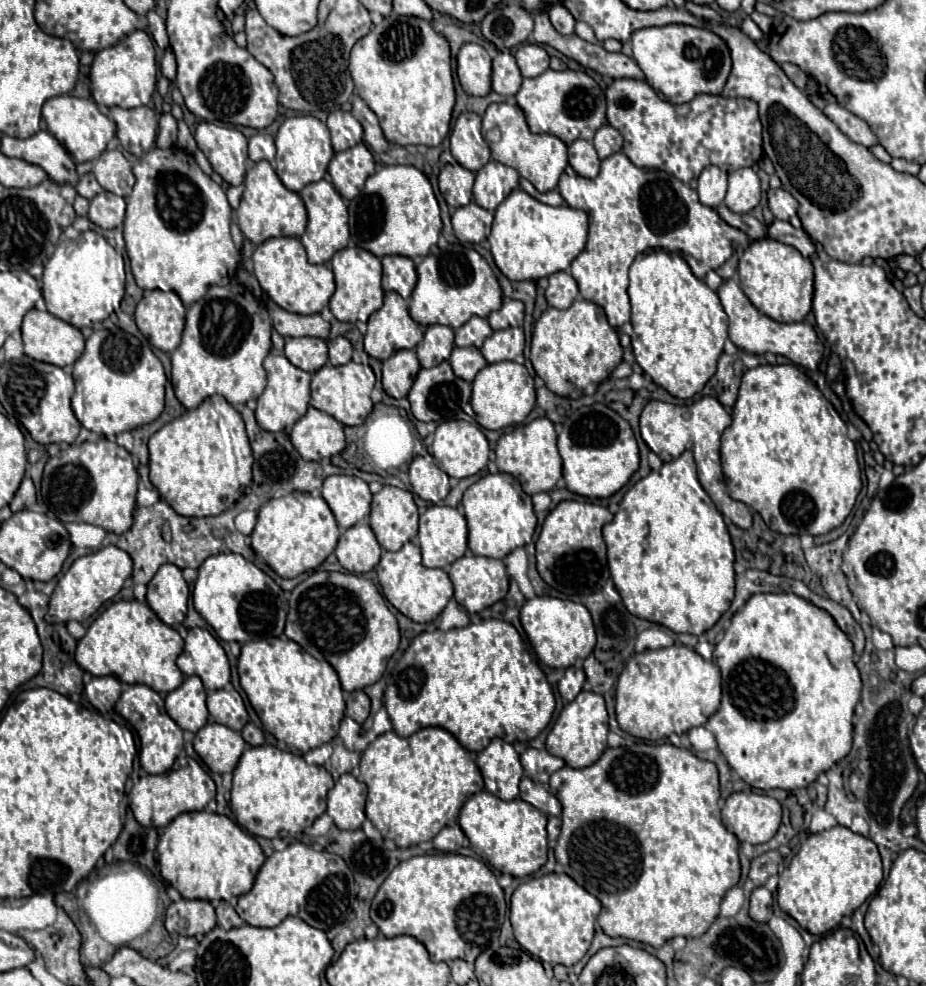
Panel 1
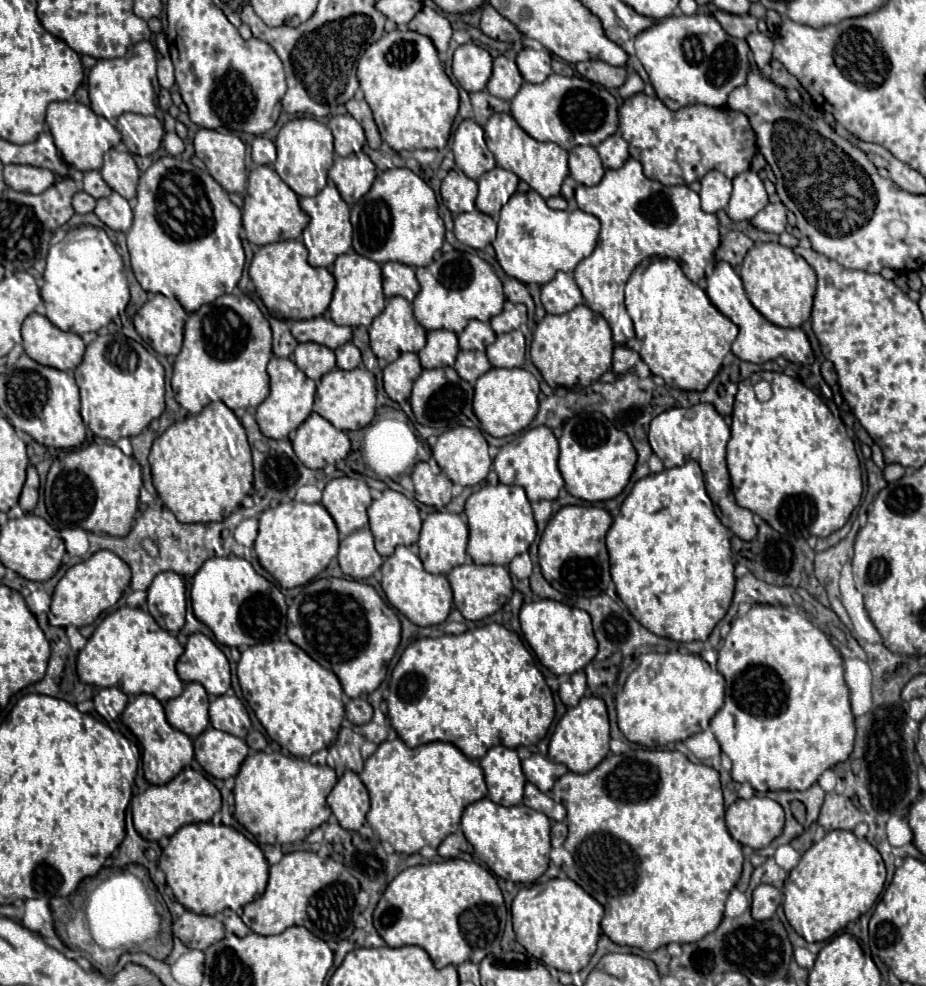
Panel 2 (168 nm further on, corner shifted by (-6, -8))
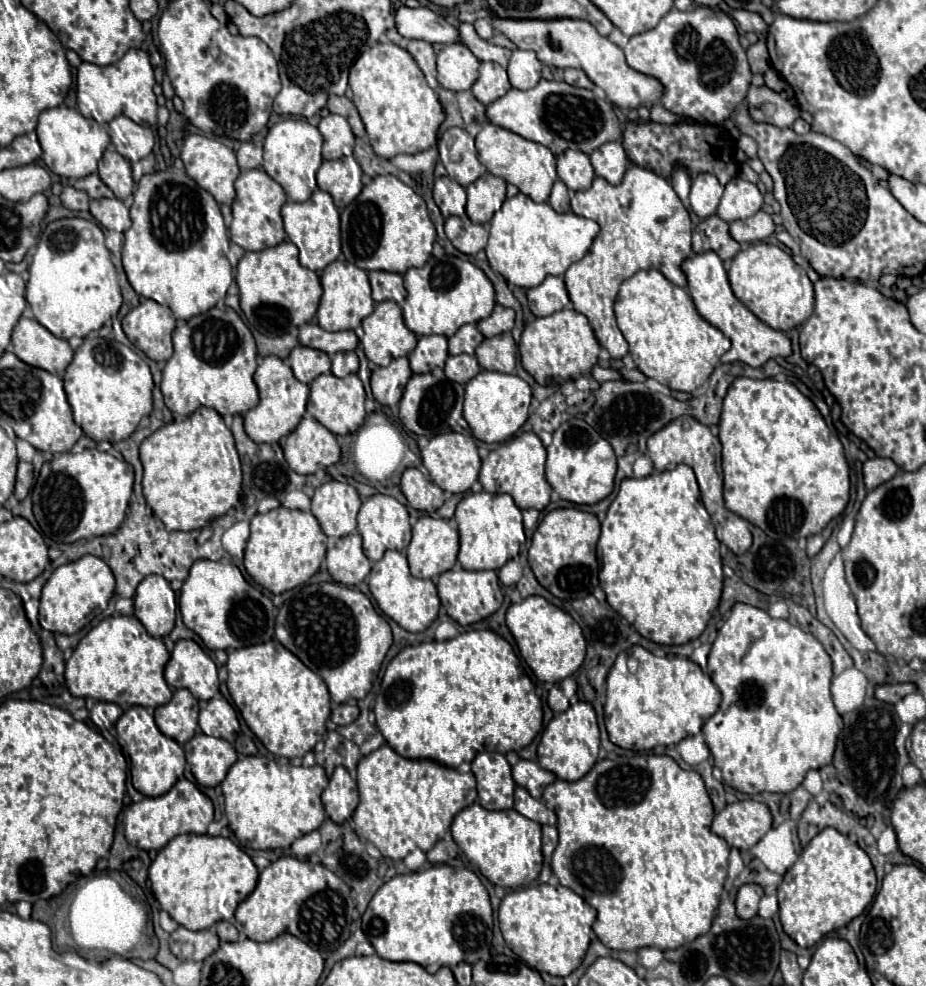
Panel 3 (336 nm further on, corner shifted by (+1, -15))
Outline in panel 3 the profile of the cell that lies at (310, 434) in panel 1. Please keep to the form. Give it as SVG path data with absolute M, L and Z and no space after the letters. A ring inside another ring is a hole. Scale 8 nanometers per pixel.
M303 417L297 429L287 435L283 453L289 467L301 475L327 469L341 457L337 437L311 417Z

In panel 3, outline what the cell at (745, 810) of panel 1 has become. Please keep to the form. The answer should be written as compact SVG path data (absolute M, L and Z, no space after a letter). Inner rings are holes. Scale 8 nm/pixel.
M745 799L727 805L713 819L711 831L723 837L729 847L749 851L771 829L773 817L765 803Z

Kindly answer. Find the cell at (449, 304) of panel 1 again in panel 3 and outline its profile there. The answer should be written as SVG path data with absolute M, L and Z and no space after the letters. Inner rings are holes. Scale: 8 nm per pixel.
M431 257L421 269L409 269L405 275L405 325L415 335L445 335L451 337L467 323L479 323L489 317L495 307L495 289L485 273L467 259Z

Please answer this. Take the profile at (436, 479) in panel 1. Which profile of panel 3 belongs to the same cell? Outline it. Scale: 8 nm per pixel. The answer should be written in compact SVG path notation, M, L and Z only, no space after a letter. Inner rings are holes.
M417 467L405 469L401 477L401 491L413 509L427 513L435 513L445 501L445 491L427 479Z

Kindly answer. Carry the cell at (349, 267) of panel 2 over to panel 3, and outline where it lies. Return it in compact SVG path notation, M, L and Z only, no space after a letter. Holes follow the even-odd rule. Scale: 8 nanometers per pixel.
M333 261L325 267L321 275L323 285L323 297L317 309L317 323L325 331L345 331L345 329L357 329L361 321L373 313L375 301L371 297L371 285L367 279L367 271L359 269L353 263L347 261Z

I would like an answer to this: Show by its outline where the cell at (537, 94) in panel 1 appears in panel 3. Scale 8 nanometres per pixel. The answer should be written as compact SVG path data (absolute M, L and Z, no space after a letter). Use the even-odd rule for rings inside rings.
M541 79L539 85L529 91L509 89L501 99L487 107L487 117L491 123L503 129L549 147L553 155L567 149L579 149L589 155L607 141L621 141L621 127L613 105L595 97L593 91L569 85L565 81Z

